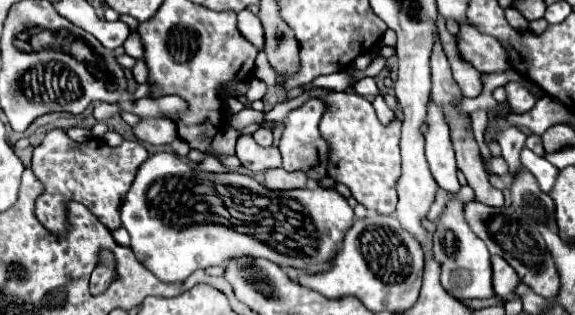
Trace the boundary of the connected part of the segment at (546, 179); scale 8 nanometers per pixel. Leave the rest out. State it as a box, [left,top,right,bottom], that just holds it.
[522,149,558,191]

